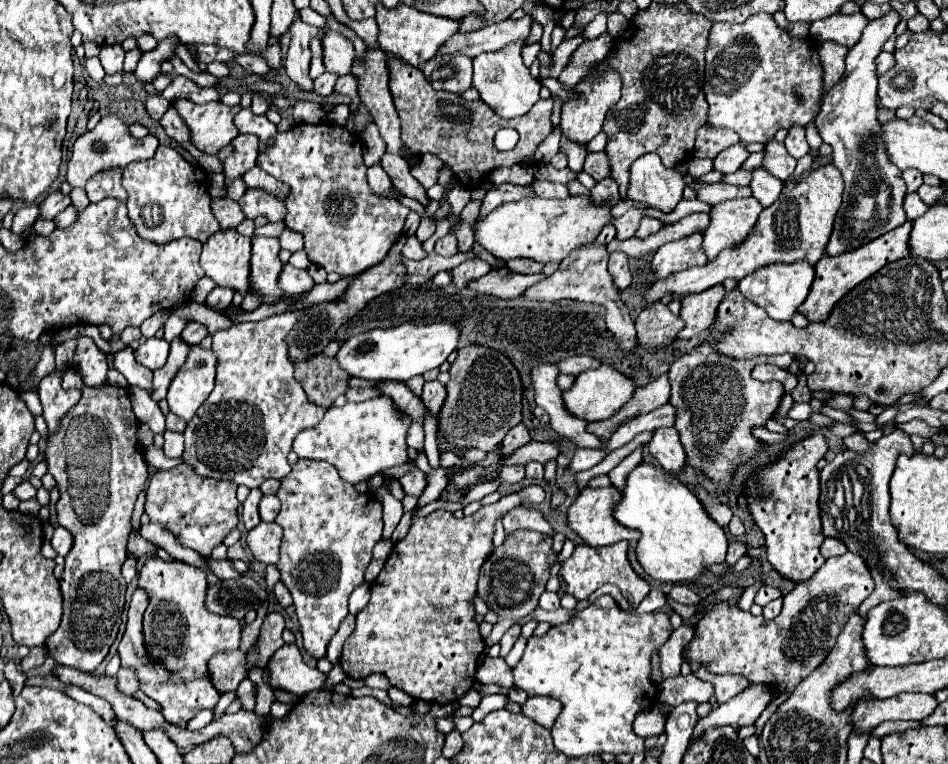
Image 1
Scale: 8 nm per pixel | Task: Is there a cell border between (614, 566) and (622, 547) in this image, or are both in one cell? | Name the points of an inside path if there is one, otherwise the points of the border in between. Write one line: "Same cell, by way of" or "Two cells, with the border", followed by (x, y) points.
Same cell, by way of (621, 558)

